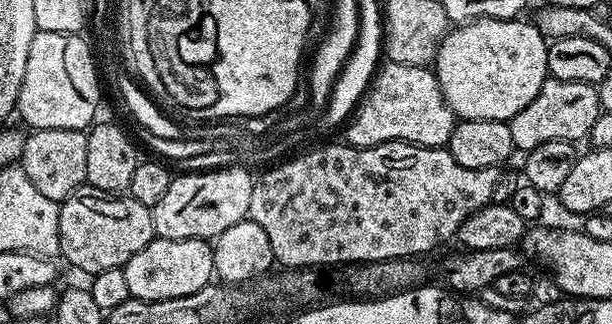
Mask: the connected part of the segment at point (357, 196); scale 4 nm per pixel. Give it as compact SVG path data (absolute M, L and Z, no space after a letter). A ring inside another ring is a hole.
M340 141L285 162L276 162L276 167L255 179L247 214L265 229L276 264L284 263L287 269L324 269L330 263L354 265L423 257L426 251L454 240L460 225L491 202L493 185L501 174L497 167L465 169L453 161L450 151L442 147L418 147L416 143L353 147Z

